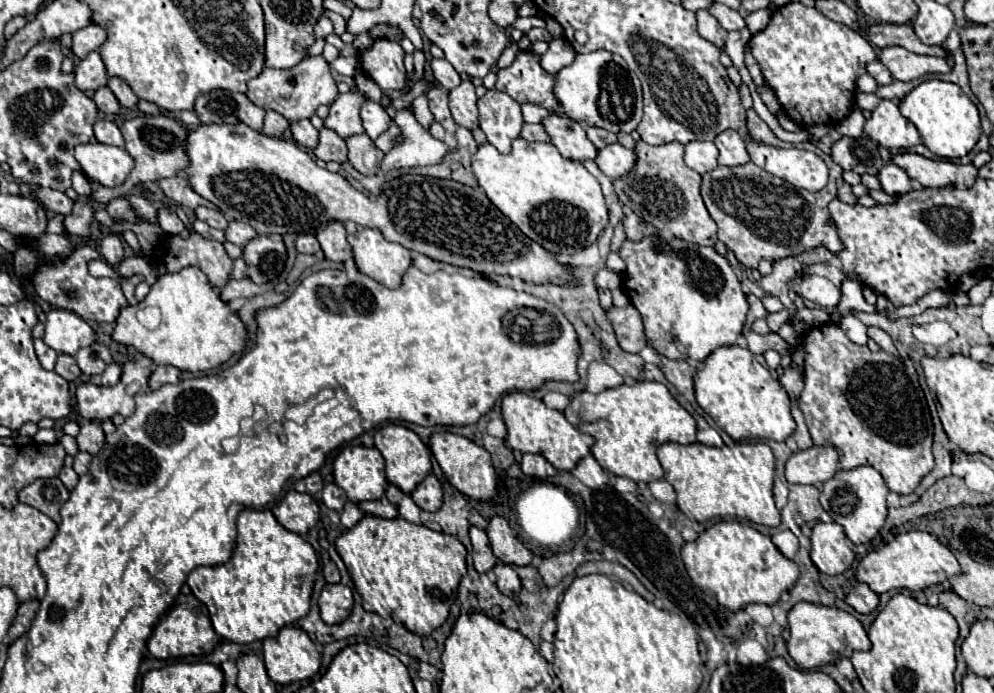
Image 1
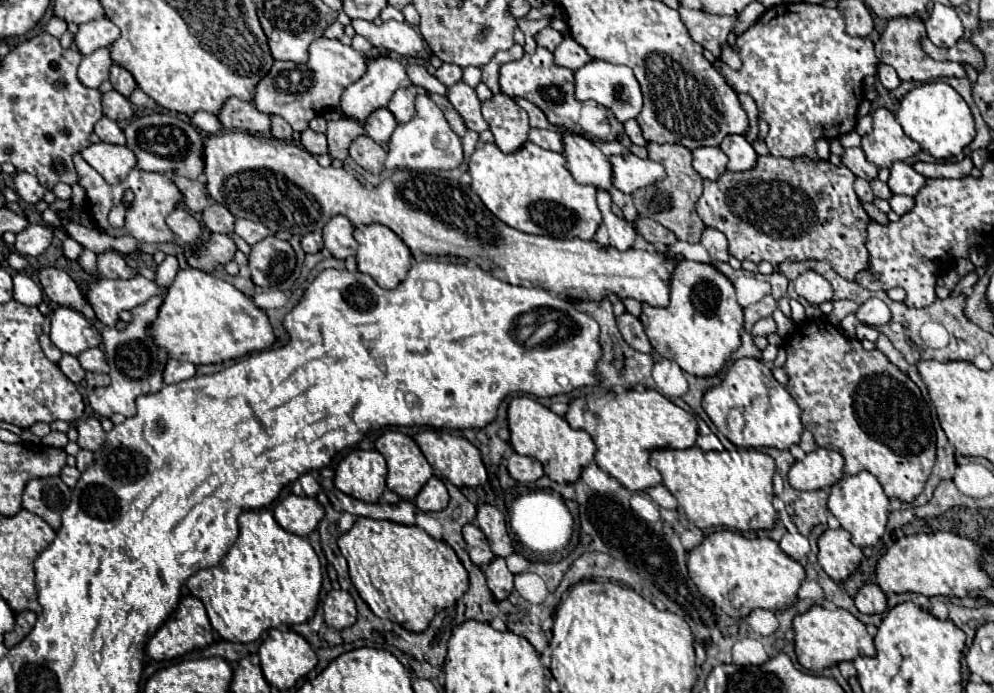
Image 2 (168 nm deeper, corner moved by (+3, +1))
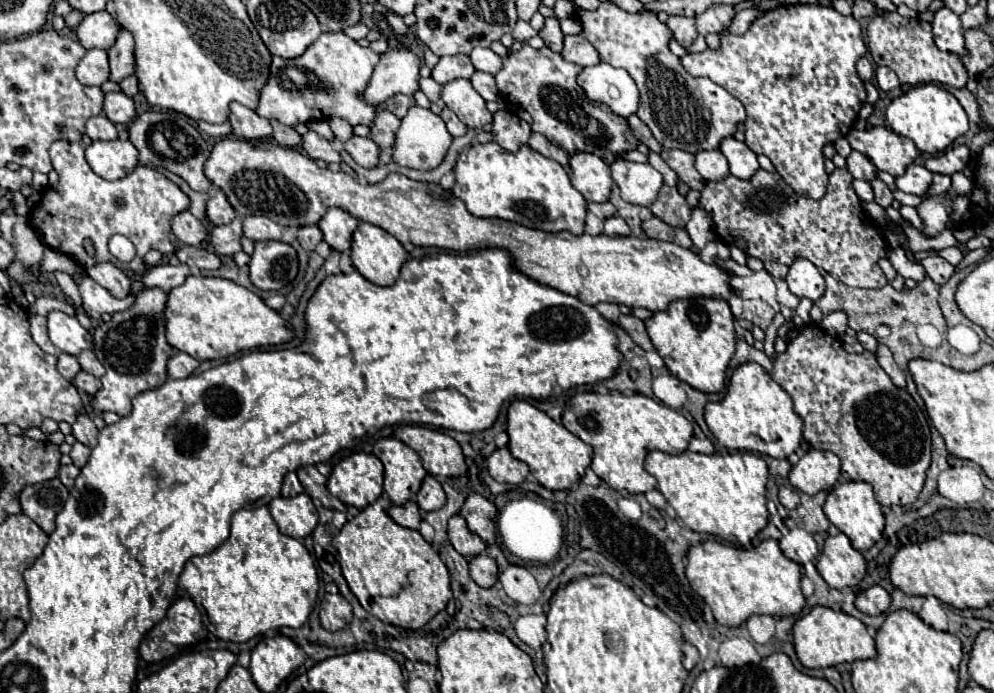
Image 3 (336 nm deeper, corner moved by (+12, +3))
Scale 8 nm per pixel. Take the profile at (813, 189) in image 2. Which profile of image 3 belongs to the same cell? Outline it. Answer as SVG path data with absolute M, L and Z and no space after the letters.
M758 169L750 179L728 175L716 183L708 181L696 207L712 215L720 241L742 249L748 257L784 265L792 265L794 259L802 257L850 287L876 289L888 283L876 265L886 255L884 235L870 227L870 219L852 189L852 175L846 169L830 173L826 195L820 201L798 195L778 173Z

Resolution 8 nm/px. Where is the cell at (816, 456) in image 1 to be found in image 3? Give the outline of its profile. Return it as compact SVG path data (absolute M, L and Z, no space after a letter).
M810 449L800 461L790 469L790 485L808 495L818 491L830 491L840 477L840 459L830 451Z

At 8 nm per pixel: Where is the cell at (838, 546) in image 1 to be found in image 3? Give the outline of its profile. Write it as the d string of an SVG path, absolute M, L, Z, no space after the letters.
M838 533L836 537L826 537L816 569L830 587L842 589L862 581L866 561L862 553L850 545L850 539L844 533Z

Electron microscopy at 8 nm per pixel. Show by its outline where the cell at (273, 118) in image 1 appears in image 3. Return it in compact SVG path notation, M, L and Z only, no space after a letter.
M272 119L270 123L272 123L272 129L274 129L272 137L276 139L276 143L280 143L280 145L284 145L284 147L296 147L296 145L300 145L300 135L298 135L292 127L282 125L282 123L276 121L276 119Z

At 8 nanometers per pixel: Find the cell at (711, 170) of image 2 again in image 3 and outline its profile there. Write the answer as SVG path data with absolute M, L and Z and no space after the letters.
M718 149L696 153L694 165L706 181L722 181L728 175L728 161Z

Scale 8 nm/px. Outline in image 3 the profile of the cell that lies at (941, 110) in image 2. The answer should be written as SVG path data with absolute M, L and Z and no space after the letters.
M926 83L926 85L912 87L910 91L902 93L888 105L886 125L894 133L900 133L902 137L912 139L914 145L922 153L936 155L936 153L944 151L948 145L952 145L956 137L960 137L968 131L968 117L966 117L962 105L958 103L958 99L950 91L946 91L940 85Z

